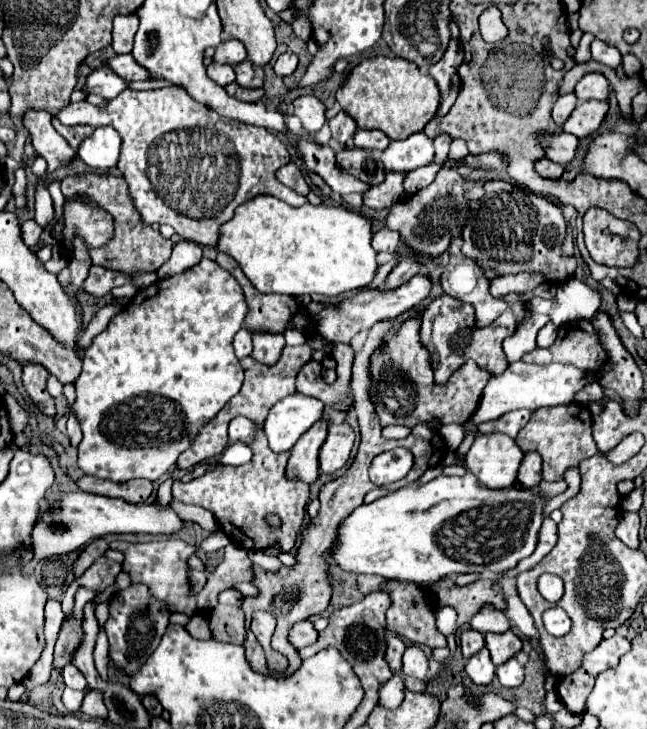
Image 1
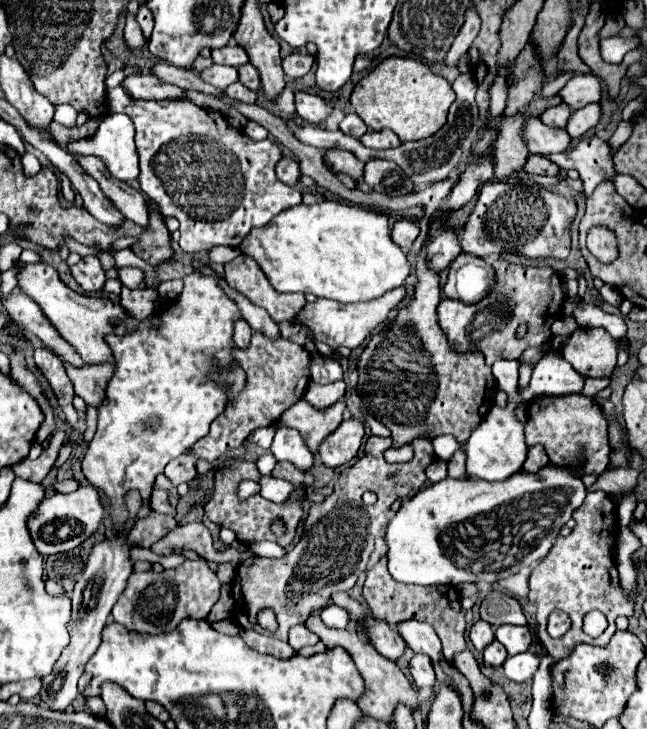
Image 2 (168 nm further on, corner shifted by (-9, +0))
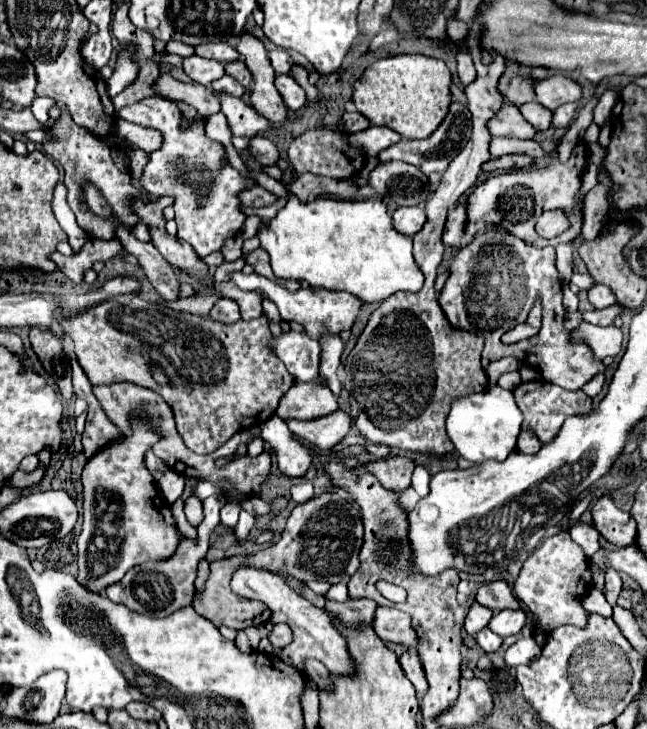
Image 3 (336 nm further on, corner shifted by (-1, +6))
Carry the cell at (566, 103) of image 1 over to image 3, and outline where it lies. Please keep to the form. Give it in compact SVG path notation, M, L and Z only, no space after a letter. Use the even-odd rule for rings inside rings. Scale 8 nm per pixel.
M529 102L521 106L521 114L525 116L525 120L529 124L533 124L537 130L547 130L551 126L553 120L553 112L545 110L545 106L537 104L537 102Z

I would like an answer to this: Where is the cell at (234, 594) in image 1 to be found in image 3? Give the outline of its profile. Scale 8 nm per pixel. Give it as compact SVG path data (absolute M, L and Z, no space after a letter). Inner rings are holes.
M209 496L203 500L203 522L197 528L197 540L183 540L177 548L177 552L163 562L147 562L131 568L119 582L109 586L105 590L107 598L115 604L123 604L129 610L153 618L165 618L185 606L193 606L193 592L195 592L195 578L197 578L197 566L205 558L209 548L209 536L213 534L215 526L219 524L219 510L227 504L225 496Z

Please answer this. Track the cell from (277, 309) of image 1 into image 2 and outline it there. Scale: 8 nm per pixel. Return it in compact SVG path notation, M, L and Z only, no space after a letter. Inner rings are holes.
M245 254L225 264L223 276L231 288L245 294L253 304L265 308L273 320L277 318L275 322L287 320L287 312L289 312L287 298L299 298L299 294L275 292L269 280L265 280L261 266L257 266L257 262Z

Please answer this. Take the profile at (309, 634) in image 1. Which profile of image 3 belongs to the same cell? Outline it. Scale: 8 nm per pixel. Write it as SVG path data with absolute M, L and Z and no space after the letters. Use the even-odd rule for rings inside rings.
M275 624L273 626L273 632L269 634L269 640L273 646L287 646L291 640L293 640L293 632L287 624Z

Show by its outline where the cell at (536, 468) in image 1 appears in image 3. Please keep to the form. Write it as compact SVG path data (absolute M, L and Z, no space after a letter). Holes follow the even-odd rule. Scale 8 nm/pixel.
M521 432L519 434L519 442L517 442L517 450L523 454L537 454L541 448L541 442L537 436L533 436L531 432Z

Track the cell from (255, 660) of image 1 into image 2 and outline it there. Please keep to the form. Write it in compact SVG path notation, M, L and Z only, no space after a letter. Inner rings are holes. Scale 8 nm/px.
M369 438L365 444L365 456L353 464L353 470L343 470L335 490L323 502L313 504L307 512L301 540L287 550L281 558L259 558L249 556L239 562L237 576L233 578L233 598L235 598L235 622L243 628L265 632L257 624L257 614L263 608L271 608L277 616L275 638L287 640L287 632L315 610L329 604L331 594L339 590L351 590L365 570L367 560L375 546L375 536L387 524L385 512L395 500L415 496L425 484L425 468L435 460L433 444L425 438L413 442L415 458L407 464L387 464L383 450L391 446L389 438ZM363 492L375 492L377 504L363 504Z

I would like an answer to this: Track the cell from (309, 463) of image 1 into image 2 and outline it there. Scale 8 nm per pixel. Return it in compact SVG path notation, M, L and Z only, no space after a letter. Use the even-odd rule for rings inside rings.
M299 400L291 408L287 408L281 414L281 420L277 424L289 426L299 430L303 440L307 442L309 450L317 454L317 448L323 438L327 438L339 424L341 424L341 414L345 410L345 400L339 400L337 404L317 410L313 408L307 400Z

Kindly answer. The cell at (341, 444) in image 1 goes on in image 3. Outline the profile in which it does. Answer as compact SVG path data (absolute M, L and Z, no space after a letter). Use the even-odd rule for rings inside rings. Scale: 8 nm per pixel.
M335 410L327 416L321 416L309 422L287 420L287 426L289 430L293 430L293 434L309 440L319 450L331 450L351 430L351 416L343 410Z

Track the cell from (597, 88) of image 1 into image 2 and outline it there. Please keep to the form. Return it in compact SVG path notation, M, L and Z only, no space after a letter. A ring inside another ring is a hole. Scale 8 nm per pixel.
M575 74L561 90L561 102L565 102L571 110L579 110L591 102L601 100L601 84L593 74Z

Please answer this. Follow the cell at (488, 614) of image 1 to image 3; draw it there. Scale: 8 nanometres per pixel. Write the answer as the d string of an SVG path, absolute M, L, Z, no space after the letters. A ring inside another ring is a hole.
M497 580L497 582L483 584L479 588L475 600L481 606L489 608L491 612L499 612L499 610L519 610L519 600L513 596L513 592L511 592L511 588L507 586L505 580Z

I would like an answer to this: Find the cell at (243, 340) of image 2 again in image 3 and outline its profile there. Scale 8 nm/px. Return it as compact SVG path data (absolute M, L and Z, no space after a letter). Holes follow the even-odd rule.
M219 298L215 302L215 306L211 308L209 316L215 320L215 322L221 322L221 324L235 324L237 320L241 320L241 314L239 314L239 306L229 300L229 298Z

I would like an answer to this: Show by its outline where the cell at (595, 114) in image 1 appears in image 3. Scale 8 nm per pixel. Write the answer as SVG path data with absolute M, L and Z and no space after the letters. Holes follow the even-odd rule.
M579 102L561 106L557 112L553 112L553 126L555 126L555 128L567 128L567 126L573 122L577 110L579 110Z

